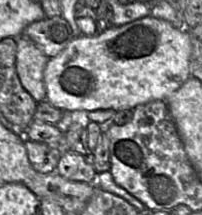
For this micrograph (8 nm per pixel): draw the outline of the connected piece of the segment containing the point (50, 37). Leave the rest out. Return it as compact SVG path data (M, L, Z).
M62 16L33 22L25 28L23 35L49 59L60 54L74 38L70 24Z

